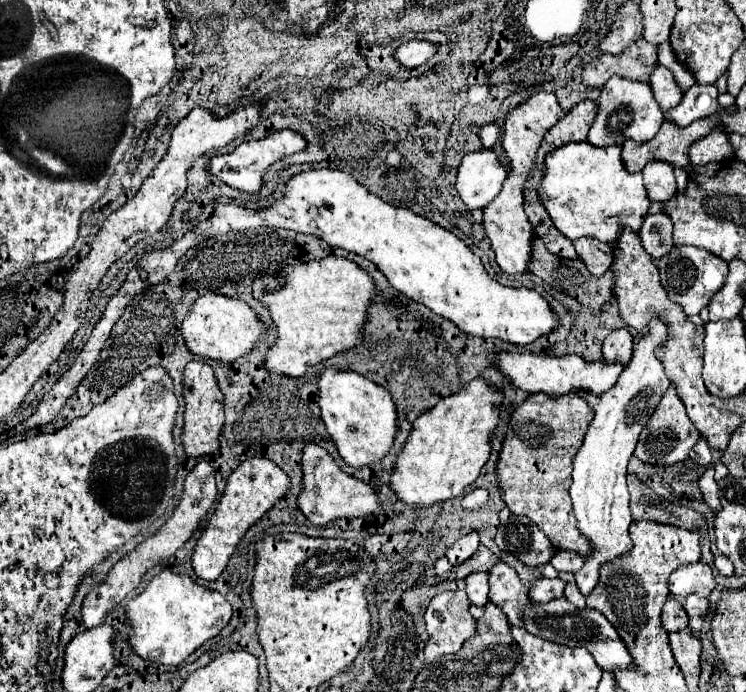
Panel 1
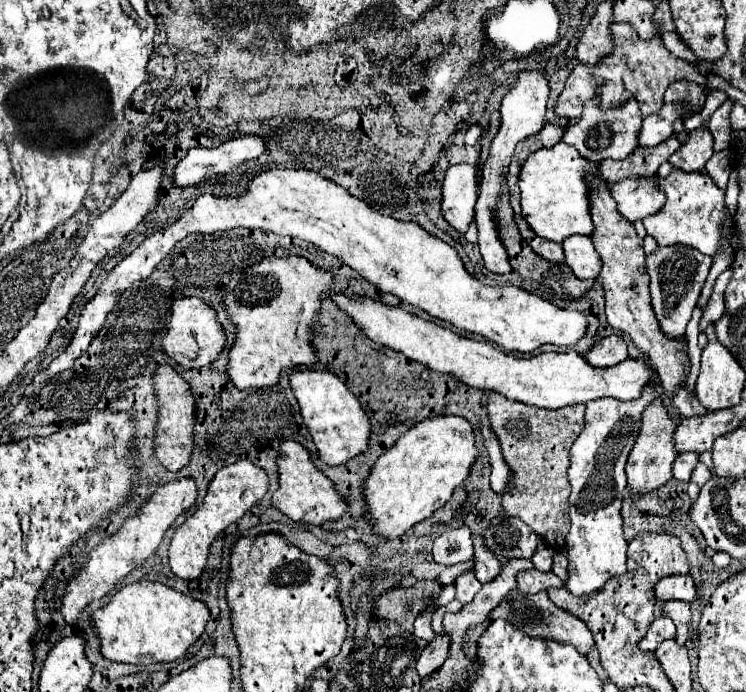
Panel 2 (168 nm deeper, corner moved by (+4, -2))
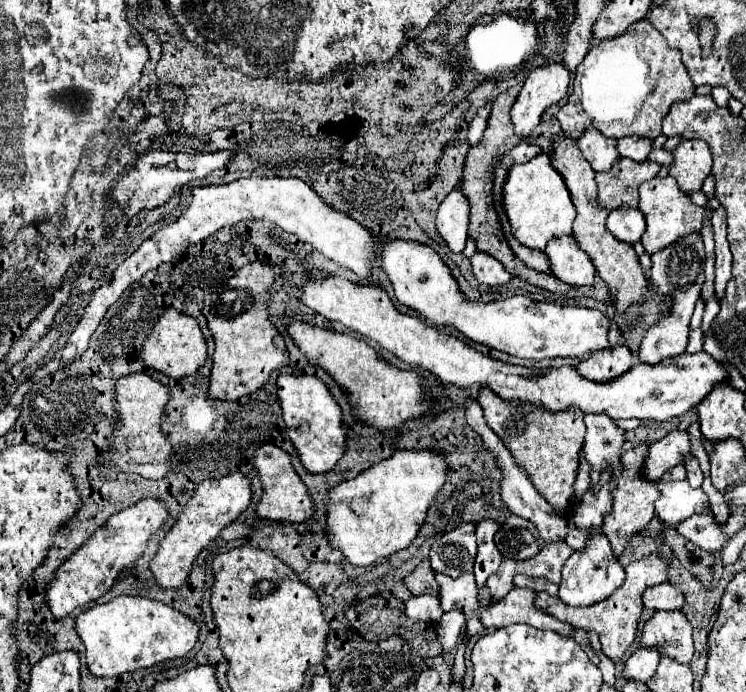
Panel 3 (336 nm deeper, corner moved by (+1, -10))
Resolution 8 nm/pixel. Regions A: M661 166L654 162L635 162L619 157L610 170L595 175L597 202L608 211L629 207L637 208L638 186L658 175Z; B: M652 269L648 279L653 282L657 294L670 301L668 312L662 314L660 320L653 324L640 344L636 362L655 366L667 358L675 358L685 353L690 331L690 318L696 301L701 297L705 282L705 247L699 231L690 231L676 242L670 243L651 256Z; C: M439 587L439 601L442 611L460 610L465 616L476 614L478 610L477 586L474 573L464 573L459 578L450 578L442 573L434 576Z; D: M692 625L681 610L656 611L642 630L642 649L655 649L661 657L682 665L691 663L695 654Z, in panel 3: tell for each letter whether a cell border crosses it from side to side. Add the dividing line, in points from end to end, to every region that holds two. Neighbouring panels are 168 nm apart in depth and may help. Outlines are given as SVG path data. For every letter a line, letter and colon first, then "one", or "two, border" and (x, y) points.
A: one
B: one
C: one
D: one

